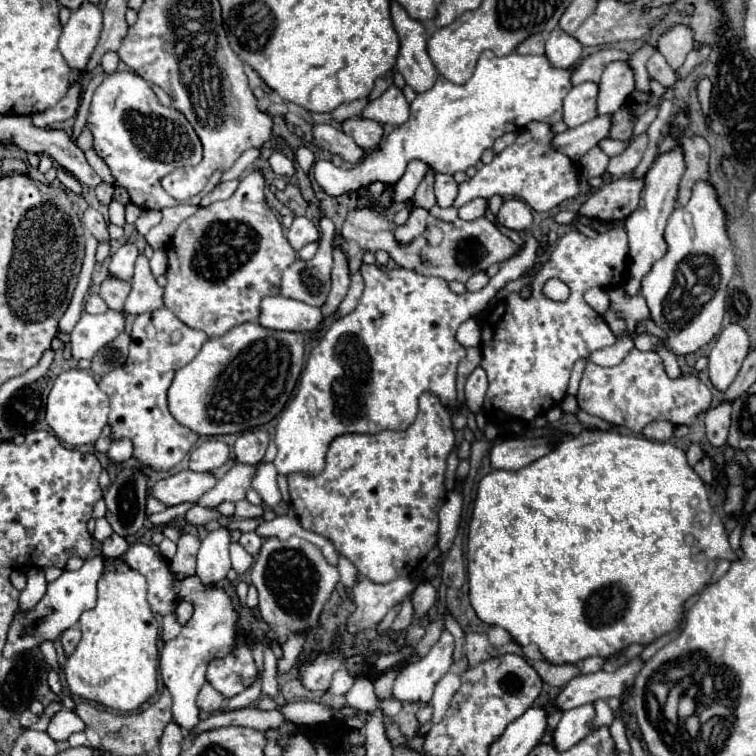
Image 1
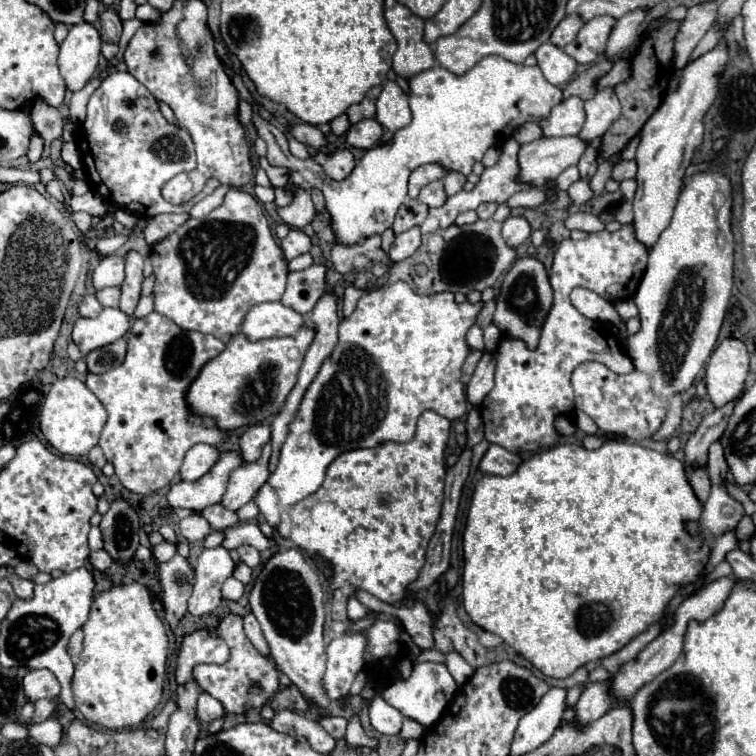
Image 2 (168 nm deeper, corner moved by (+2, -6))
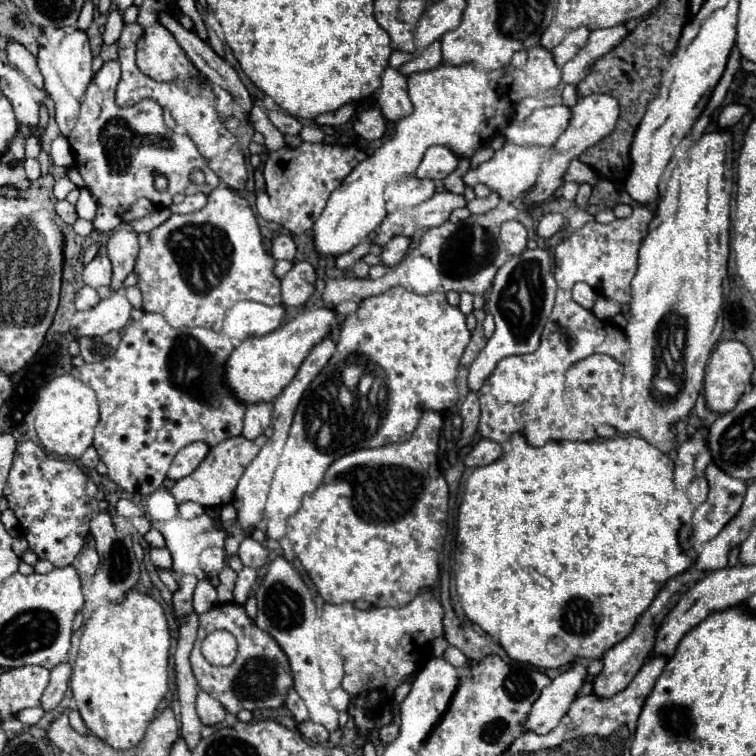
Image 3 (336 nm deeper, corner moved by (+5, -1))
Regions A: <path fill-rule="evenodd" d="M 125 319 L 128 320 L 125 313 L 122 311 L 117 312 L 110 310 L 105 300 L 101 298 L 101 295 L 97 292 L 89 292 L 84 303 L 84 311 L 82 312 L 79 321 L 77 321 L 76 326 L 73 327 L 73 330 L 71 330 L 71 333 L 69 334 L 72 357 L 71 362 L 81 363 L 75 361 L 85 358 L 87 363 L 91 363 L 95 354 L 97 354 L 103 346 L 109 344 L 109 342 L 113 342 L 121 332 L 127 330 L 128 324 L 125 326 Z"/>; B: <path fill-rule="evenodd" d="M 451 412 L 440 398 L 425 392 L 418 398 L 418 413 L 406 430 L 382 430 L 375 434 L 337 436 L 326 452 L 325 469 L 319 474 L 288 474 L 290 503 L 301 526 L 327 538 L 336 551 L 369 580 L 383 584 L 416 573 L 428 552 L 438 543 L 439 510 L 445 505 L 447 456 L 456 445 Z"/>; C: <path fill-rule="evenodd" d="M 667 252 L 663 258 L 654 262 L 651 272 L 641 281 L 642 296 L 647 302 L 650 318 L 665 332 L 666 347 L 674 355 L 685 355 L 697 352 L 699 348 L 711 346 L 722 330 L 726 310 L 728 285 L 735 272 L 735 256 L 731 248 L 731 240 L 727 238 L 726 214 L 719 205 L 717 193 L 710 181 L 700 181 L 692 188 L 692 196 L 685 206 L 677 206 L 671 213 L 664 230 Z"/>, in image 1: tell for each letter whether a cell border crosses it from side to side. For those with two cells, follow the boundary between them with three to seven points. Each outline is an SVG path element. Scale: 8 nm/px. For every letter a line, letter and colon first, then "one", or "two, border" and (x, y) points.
A: two, border (109, 309), (96, 314), (84, 312)
B: one
C: one

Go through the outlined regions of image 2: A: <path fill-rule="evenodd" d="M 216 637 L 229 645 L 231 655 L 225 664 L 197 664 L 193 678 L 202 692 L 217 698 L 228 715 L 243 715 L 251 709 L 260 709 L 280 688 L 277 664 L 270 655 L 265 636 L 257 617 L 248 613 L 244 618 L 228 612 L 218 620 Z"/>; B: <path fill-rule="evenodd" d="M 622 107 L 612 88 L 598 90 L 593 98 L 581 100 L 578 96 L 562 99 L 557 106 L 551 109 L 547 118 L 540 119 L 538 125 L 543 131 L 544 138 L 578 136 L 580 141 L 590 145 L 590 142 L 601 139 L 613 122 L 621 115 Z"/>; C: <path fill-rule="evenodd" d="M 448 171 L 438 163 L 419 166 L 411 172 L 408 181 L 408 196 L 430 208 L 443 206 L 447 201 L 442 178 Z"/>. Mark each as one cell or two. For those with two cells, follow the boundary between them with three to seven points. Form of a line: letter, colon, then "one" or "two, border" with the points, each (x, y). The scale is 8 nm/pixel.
A: two, border (244, 618), (243, 630), (250, 643), (259, 652), (269, 655)
B: two, border (584, 100), (584, 118), (578, 135)
C: two, border (441, 181), (439, 179), (429, 181), (418, 192), (416, 198)

